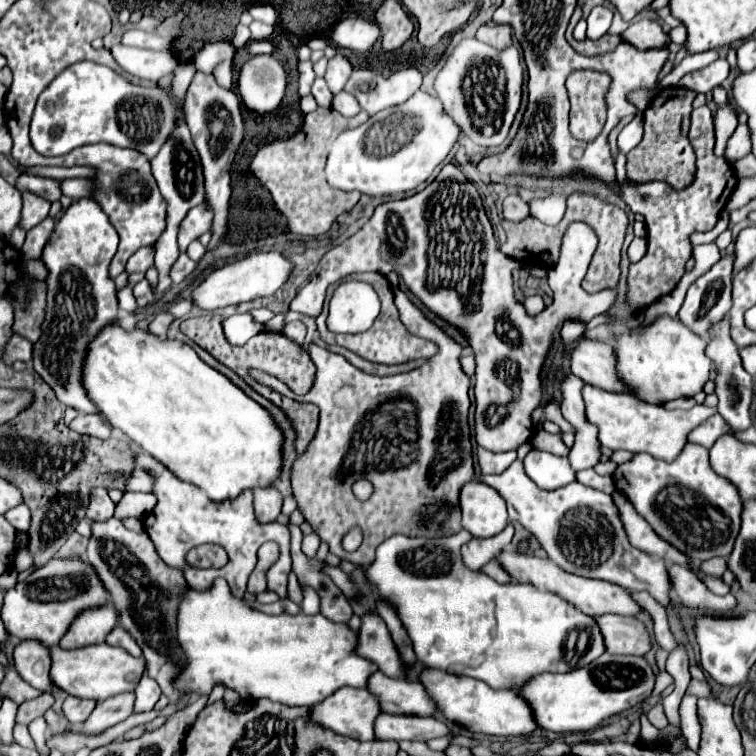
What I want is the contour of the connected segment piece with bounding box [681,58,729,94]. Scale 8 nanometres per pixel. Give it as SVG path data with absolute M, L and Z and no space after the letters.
M715 60L713 64L709 64L707 68L689 72L681 78L681 86L693 92L711 92L715 86L719 86L729 74L729 64L727 60Z

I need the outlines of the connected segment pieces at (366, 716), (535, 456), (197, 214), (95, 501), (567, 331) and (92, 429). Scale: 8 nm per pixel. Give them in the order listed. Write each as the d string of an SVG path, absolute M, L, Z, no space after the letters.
M339 688L331 696L327 696L327 700L323 700L323 702L309 708L309 720L313 724L329 728L337 734L351 736L355 740L365 742L365 740L375 740L373 724L375 724L375 716L379 712L381 712L379 702L367 690L363 690L363 688Z
M533 448L523 458L523 466L525 466L525 474L539 488L555 490L555 488L575 480L575 470L569 466L569 460L555 456L551 452L545 452L545 450Z
M195 206L183 220L181 228L179 228L179 248L181 252L187 250L189 240L199 238L201 234L207 232L207 224L209 224L209 212L205 206Z
M95 488L95 492L91 492L91 504L87 510L87 518L91 522L105 522L105 520L113 518L113 512L115 512L115 504L109 498L107 490Z
M565 320L565 324L563 324L563 328L561 328L561 336L563 336L563 342L567 342L567 344L573 344L579 336L583 336L585 334L585 322L577 322L577 320Z
M79 414L69 426L79 434L89 434L95 438L111 436L111 426L99 414Z

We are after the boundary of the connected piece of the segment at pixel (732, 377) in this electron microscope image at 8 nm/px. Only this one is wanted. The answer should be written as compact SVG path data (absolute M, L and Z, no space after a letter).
M725 314L719 322L715 322L709 328L709 338L707 338L707 356L711 358L717 376L715 376L715 394L719 398L719 414L727 420L727 424L737 430L745 430L751 426L751 396L753 396L753 378L745 372L741 366L741 356L739 348L735 346L731 334L729 334L729 316Z

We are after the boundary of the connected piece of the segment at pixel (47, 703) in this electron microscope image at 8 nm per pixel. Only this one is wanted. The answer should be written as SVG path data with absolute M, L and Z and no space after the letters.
M41 694L39 698L23 702L17 710L17 724L29 724L35 718L43 716L53 706L53 702L55 702L55 698L51 694Z

